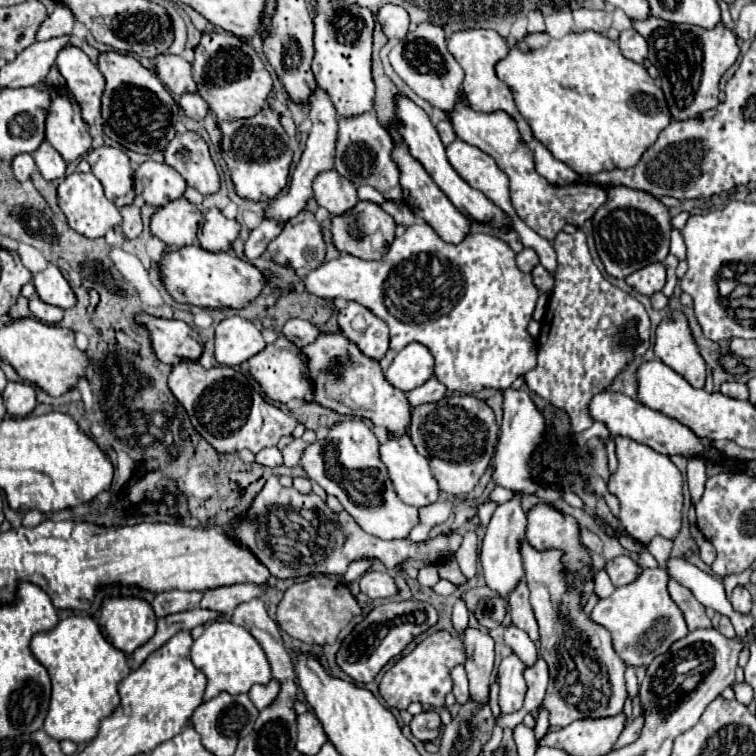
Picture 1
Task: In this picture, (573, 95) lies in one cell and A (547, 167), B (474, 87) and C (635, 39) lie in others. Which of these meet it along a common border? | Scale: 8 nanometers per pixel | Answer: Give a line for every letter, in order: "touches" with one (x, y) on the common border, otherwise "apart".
A: touches (559, 159)
B: touches (512, 96)
C: touches (625, 56)

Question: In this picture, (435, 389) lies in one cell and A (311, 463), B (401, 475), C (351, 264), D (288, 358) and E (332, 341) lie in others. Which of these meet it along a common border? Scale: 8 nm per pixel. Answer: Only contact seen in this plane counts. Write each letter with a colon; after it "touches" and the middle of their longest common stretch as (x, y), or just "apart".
A: apart
B: apart
C: touches (441, 383)
D: apart
E: touches (407, 400)

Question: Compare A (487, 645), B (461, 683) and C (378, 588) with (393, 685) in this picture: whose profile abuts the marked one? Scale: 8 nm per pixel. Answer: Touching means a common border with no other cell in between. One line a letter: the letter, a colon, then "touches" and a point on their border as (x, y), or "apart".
A: touches (464, 649)
B: touches (451, 676)
C: apart

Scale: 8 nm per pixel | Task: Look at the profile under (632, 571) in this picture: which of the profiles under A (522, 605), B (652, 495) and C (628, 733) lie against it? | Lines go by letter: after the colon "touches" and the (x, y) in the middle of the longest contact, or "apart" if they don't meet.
A: apart
B: apart
C: apart

